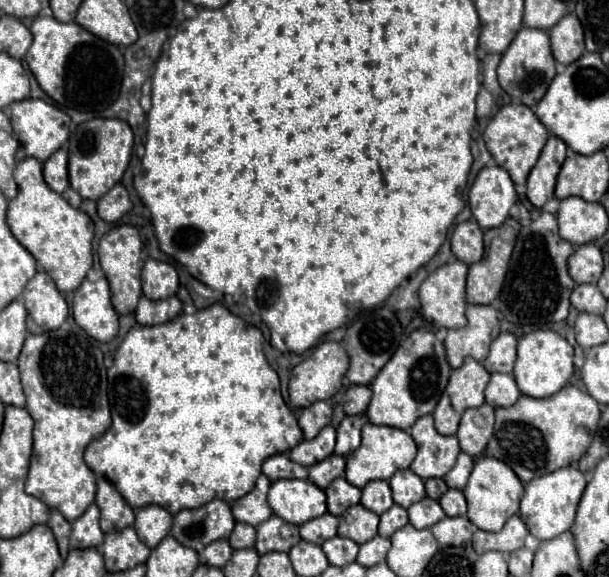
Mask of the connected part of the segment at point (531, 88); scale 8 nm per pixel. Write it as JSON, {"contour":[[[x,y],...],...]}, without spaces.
{"contour":[[[523,27],[515,39],[511,41],[511,45],[507,47],[507,51],[501,57],[501,63],[497,67],[497,77],[501,87],[513,97],[519,99],[523,105],[527,107],[535,107],[539,103],[539,99],[545,95],[551,79],[555,77],[555,59],[551,55],[551,47],[549,47],[549,35],[543,29],[529,29]]]}

